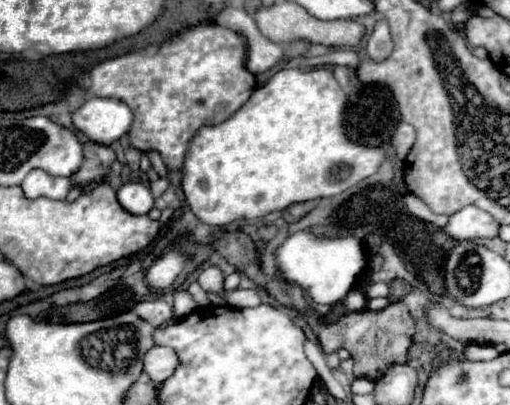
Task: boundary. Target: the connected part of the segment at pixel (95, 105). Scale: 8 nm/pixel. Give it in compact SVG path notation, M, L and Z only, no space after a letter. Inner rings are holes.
M93 97L73 113L73 125L95 143L113 143L131 127L131 109L117 99Z

